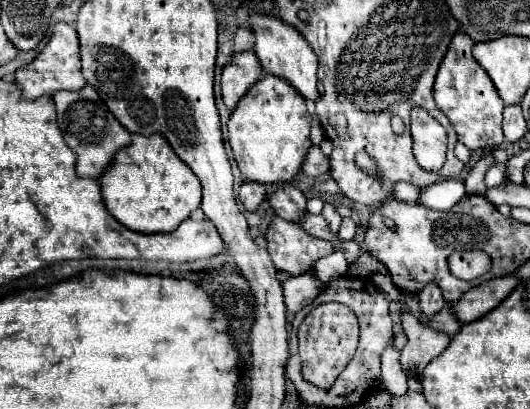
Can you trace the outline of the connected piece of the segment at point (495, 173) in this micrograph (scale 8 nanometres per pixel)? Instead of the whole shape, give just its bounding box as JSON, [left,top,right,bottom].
[485,148,507,188]

